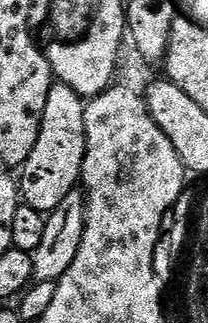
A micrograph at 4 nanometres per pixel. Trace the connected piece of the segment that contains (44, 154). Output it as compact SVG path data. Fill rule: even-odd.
M62 83L52 84L49 99L45 99L45 115L41 119L41 131L37 135L37 143L33 143L33 151L29 159L21 166L17 184L22 204L33 207L33 211L41 214L52 213L69 191L80 184L85 163L85 99L73 91L73 87Z

